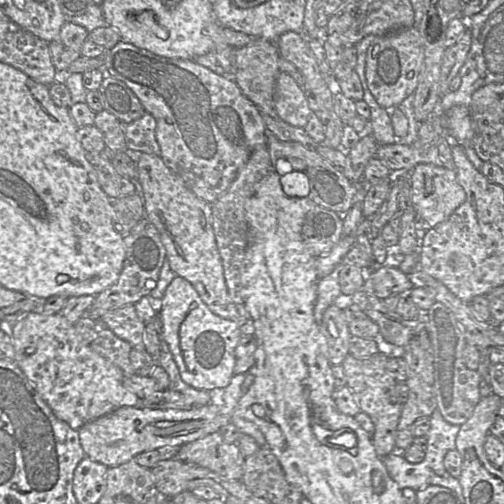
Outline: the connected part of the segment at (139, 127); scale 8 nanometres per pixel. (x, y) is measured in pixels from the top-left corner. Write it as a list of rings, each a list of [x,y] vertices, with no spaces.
[[[145,112],[145,114],[131,122],[124,125],[126,150],[133,154],[153,154],[160,156],[160,147],[156,140],[156,120],[155,118]]]

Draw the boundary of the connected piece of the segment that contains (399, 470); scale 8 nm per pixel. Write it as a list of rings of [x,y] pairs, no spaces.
[[[437,408],[430,417],[430,429],[426,434],[427,446],[425,450],[425,458],[420,463],[408,462],[403,453],[392,452],[384,457],[384,464],[390,477],[397,483],[400,489],[411,488],[415,491],[425,489],[431,485],[443,486],[454,491],[460,501],[465,503],[463,488],[459,480],[453,477],[444,466],[444,458],[448,451],[456,449],[456,438],[461,426],[449,423],[444,419]]]

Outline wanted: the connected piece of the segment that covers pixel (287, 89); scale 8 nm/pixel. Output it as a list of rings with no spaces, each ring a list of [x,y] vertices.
[[[280,72],[274,88],[274,109],[286,123],[304,128],[312,113],[303,89],[291,75]]]

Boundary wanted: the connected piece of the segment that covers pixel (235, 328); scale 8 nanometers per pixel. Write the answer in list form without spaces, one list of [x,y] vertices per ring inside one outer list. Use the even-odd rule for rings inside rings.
[[[176,276],[168,285],[159,302],[159,317],[161,321],[161,340],[168,346],[179,369],[181,379],[196,389],[211,393],[220,393],[230,383],[234,375],[235,349],[241,339],[240,327],[243,318],[238,314],[238,320],[224,319],[209,310],[202,301],[193,285],[185,278]]]

